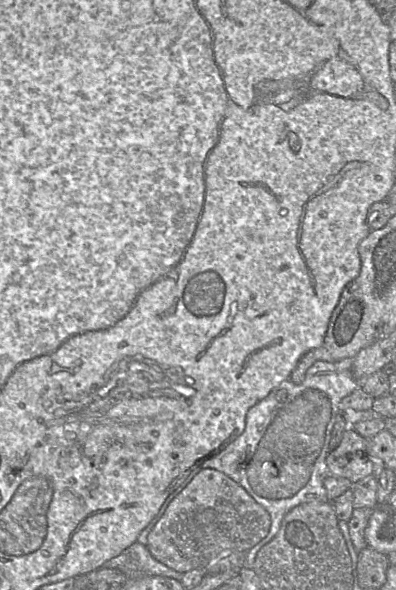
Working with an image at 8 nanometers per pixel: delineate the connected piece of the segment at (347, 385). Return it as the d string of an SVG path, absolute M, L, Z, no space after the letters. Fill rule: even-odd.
M345 358L337 362L317 361L307 370L302 383L283 381L248 410L242 434L203 464L204 469L218 470L233 479L270 515L269 533L246 552L245 568L253 568L258 552L275 537L283 518L294 507L305 503L328 502L324 480L329 474L326 458L329 453L331 433L336 417L342 414L341 400L361 387L361 382L353 377L352 364L353 358Z

